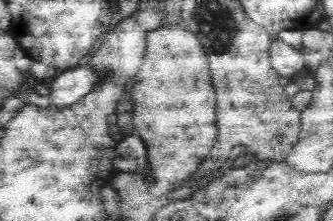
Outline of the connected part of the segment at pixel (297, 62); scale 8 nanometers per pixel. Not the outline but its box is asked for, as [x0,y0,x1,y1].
[269,37,305,79]

